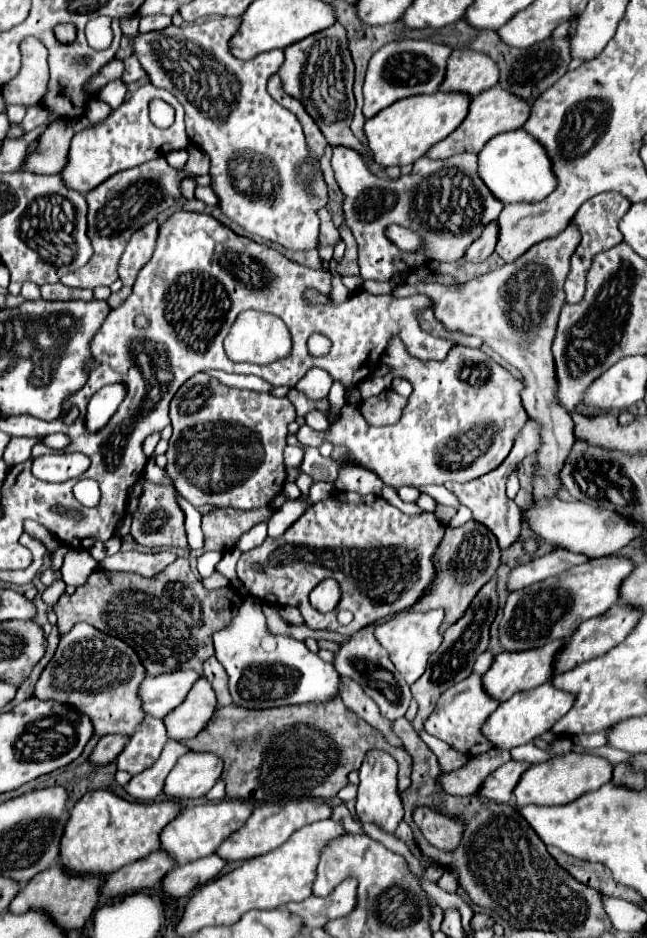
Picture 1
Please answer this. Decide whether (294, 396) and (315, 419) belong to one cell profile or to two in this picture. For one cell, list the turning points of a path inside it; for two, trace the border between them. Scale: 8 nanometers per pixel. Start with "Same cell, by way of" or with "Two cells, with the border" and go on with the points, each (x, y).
Two cells, with the border (304, 417), (307, 413), (309, 413), (309, 411), (315, 409), (324, 411), (327, 415), (329, 415)

